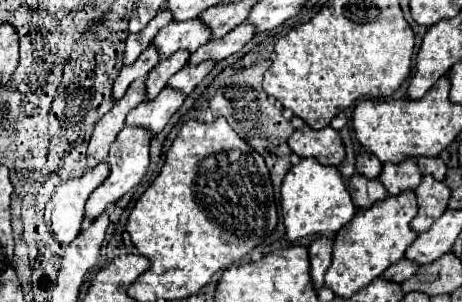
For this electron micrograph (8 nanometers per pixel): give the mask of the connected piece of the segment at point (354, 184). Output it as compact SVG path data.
M354 173L350 177L348 191L350 191L356 207L370 207L370 205L374 205L376 201L380 201L388 195L380 179L366 181L366 177L362 177L360 173Z

